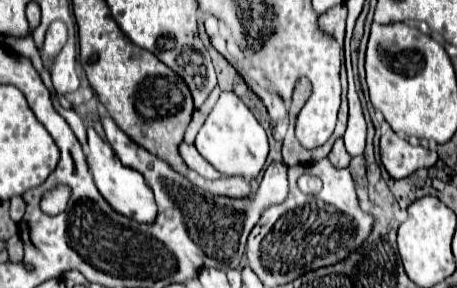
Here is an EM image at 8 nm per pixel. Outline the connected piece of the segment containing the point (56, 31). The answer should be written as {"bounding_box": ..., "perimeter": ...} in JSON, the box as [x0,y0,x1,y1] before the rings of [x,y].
{"bounding_box":[41,22,67,70],"perimeter":[[[53,22],[47,30],[47,36],[45,36],[45,44],[43,44],[43,50],[41,50],[41,58],[43,58],[43,64],[45,68],[49,70],[47,62],[51,62],[53,56],[57,56],[57,52],[63,48],[67,40],[67,28],[63,22]]]}

